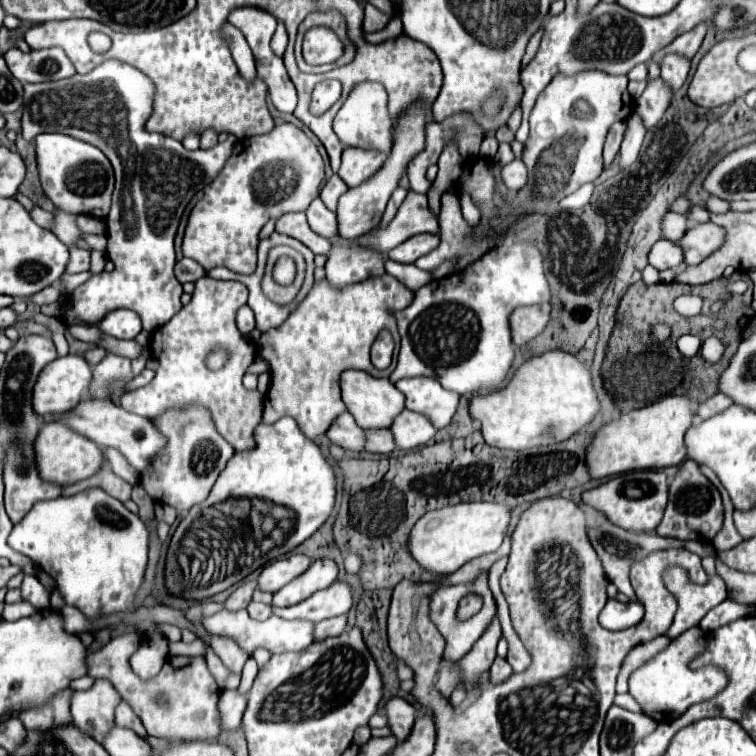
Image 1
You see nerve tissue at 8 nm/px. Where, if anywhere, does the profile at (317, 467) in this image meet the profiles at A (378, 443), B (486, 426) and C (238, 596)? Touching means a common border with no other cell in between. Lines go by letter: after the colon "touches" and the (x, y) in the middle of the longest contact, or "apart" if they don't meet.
A: apart
B: apart
C: touches (237, 584)

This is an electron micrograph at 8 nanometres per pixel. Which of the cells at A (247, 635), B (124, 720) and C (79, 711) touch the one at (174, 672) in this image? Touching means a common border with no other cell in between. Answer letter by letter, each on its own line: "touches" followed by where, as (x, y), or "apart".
A: apart
B: touches (136, 714)
C: touches (112, 684)

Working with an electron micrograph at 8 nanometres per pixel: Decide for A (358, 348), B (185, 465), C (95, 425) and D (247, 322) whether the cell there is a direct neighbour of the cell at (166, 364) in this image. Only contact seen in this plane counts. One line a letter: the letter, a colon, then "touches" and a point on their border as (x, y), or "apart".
A: touches (262, 408)
B: touches (213, 423)
C: touches (133, 412)
D: touches (235, 320)

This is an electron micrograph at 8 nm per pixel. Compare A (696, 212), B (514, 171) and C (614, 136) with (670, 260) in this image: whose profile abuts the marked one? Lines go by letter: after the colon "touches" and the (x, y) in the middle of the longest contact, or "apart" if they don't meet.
A: apart
B: apart
C: apart

